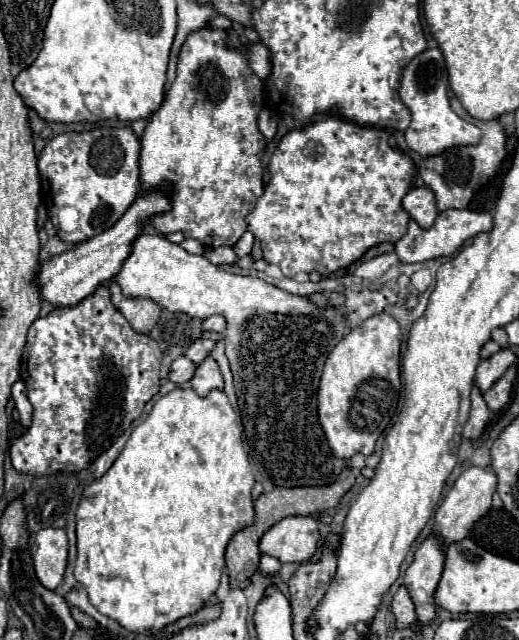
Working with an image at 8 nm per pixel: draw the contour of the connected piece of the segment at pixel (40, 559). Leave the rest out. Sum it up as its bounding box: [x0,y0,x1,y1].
[30,529,68,589]

